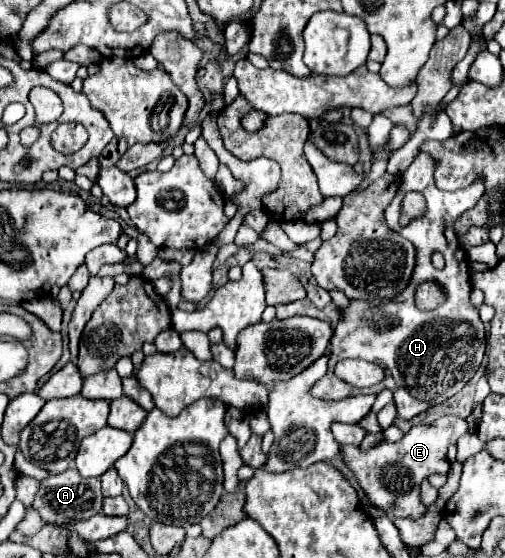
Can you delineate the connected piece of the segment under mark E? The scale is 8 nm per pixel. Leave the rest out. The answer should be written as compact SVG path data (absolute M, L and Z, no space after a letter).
M445 415L431 425L413 425L401 441L389 443L379 441L373 449L361 451L355 445L341 445L339 451L343 455L345 465L353 471L357 483L367 493L369 501L375 507L385 509L387 513L395 517L413 517L425 513L425 505L419 503L419 485L425 477L433 473L449 473L449 459L447 459L447 447L449 443L457 443L457 439L469 431L469 425L465 419L455 415Z

